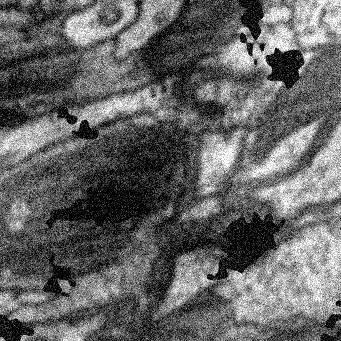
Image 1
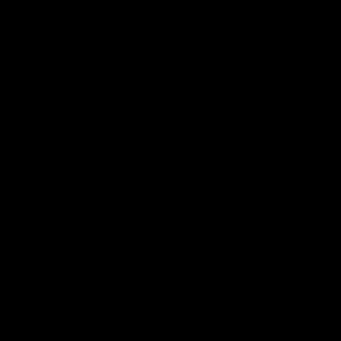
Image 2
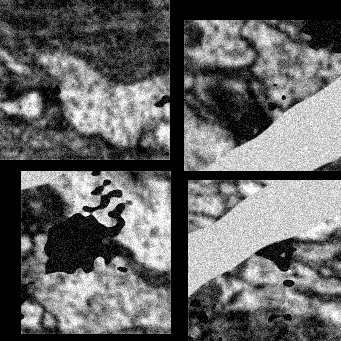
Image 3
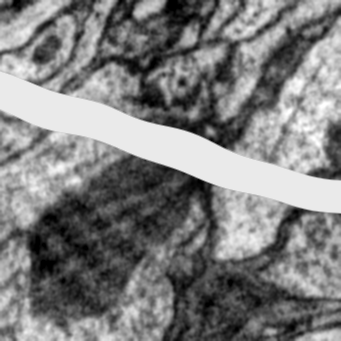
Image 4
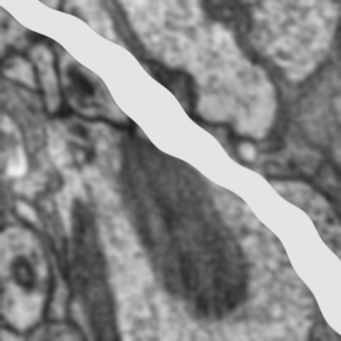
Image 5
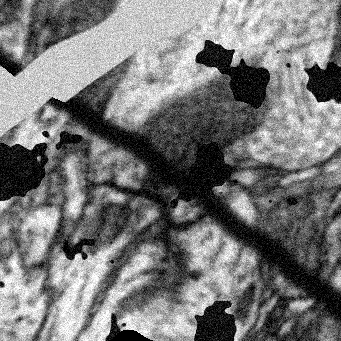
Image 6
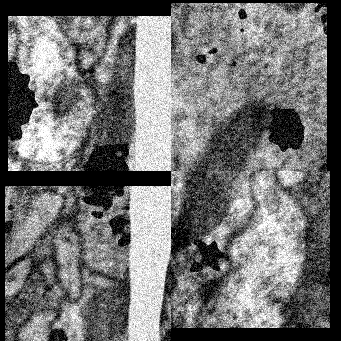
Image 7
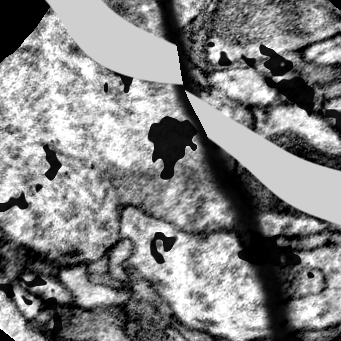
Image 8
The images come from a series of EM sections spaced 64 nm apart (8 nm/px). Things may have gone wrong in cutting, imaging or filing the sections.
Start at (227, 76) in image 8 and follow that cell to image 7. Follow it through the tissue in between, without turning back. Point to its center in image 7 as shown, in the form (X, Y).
(67, 244)

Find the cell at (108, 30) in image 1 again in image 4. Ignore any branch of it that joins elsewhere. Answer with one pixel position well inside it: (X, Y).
(51, 48)

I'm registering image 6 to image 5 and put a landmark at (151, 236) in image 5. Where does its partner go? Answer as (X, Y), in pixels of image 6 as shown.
(164, 101)

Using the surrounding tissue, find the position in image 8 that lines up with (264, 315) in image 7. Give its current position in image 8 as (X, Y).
(254, 317)

